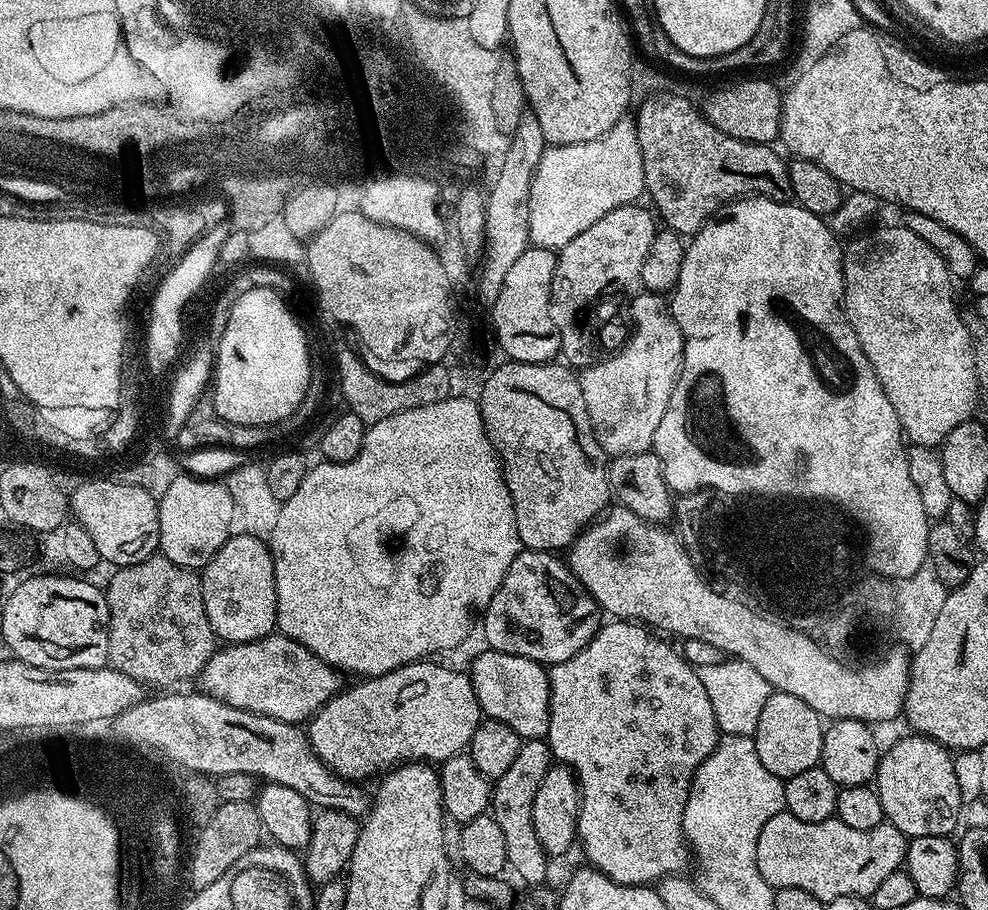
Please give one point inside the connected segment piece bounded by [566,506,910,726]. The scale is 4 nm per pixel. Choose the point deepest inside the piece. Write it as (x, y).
(635, 570)

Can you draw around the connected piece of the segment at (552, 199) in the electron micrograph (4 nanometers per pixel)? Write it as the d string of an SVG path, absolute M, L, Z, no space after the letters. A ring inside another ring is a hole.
M622 119L610 131L590 142L547 145L531 180L529 243L559 251L610 210L638 197L639 148L636 126Z

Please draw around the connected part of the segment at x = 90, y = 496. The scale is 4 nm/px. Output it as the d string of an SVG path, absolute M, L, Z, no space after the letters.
M112 478L104 480L88 480L80 484L70 492L70 512L75 523L81 524L94 538L94 546L98 546L98 554L105 565L125 568L131 564L137 564L145 560L147 556L157 555L160 547L160 535L158 534L158 500L155 495L136 485L122 485Z

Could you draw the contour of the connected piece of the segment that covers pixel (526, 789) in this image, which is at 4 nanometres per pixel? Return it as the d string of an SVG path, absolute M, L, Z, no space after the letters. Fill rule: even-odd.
M547 739L523 741L518 758L514 758L502 778L495 780L490 805L490 814L506 837L508 868L516 871L526 883L539 886L545 883L549 857L546 850L542 850L542 842L538 842L538 833L534 830L534 797L538 794L538 786L542 786L542 778L546 778L553 763Z

